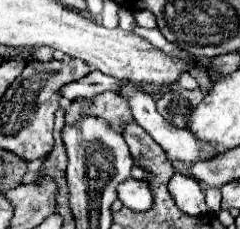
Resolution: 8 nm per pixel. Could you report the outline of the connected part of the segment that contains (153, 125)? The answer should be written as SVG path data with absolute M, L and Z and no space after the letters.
M122 82L118 84L118 90L116 90L120 96L124 96L126 102L130 102L130 112L134 116L134 120L166 150L166 154L170 156L170 160L182 160L182 162L196 162L196 160L208 160L208 158L214 158L214 150L208 146L208 144L202 144L198 142L188 130L182 130L182 128L176 128L172 126L170 122L166 122L156 106L154 106L154 98L142 90L142 84L132 84L132 82Z

